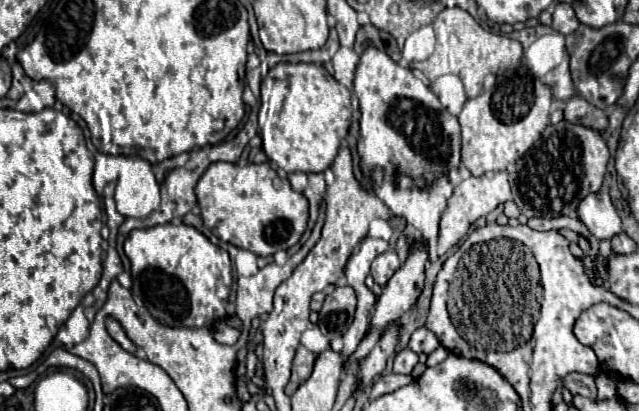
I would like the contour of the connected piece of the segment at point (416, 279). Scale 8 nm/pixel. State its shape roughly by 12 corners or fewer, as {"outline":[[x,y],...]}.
{"outline":[[417,243],[379,297],[371,331],[385,331],[423,291],[427,251]]}

